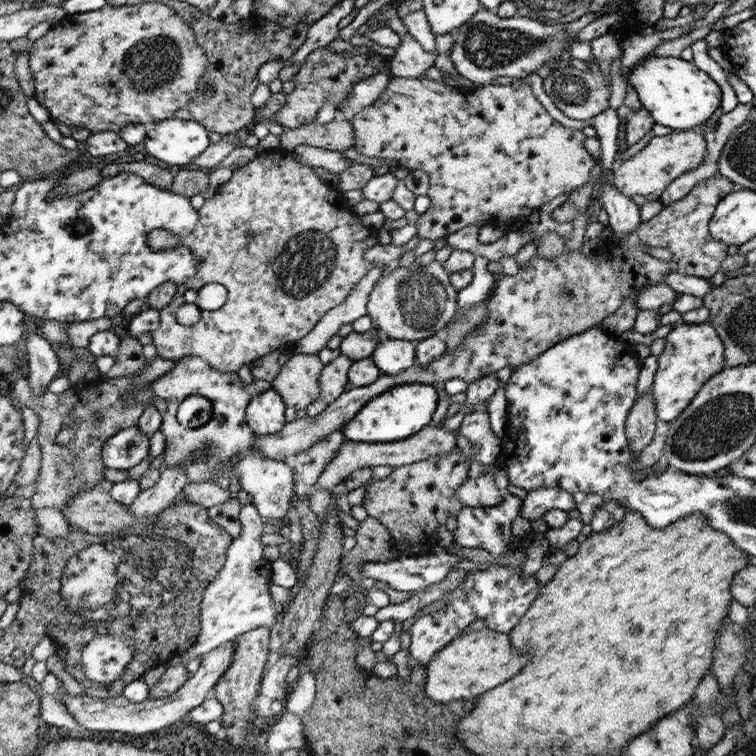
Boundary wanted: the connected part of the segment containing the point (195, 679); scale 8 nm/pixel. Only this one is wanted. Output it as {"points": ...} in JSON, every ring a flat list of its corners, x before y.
{"points":[[230,640,224,641,220,646,214,647,210,652,203,654,200,658,201,662,198,670,184,683,183,688,170,696,164,696,164,698,149,698,144,702,135,703,129,701,124,695,105,699,89,697,86,694,71,696,61,682,57,685,54,696,64,704,68,714,74,717,81,728,88,732,100,733,106,731,123,732,125,735,133,734,135,736,148,735,164,728,164,726,182,720,190,710,200,706,213,693,214,686,218,684,220,678,230,668,232,658,234,658,234,650,236,650,236,641]]}

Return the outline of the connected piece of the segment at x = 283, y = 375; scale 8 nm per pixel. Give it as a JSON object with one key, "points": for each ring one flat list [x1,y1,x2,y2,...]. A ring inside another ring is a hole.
{"points":[[318,353,293,354,282,366,280,374,270,382,271,388,282,396,287,406,296,411,307,411,321,397,318,378,324,366]]}

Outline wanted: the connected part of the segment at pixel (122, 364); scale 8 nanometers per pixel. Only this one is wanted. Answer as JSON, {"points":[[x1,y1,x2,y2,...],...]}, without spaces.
{"points":[[136,338,120,340,118,350,114,356,114,364,107,372,108,378,129,376,139,371,145,362,142,346]]}

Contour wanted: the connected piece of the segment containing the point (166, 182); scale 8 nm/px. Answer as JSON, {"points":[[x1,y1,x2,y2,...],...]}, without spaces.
{"points":[[145,161,109,164,102,169,102,175,106,176,106,178,120,174,120,172,138,174,138,176,141,176,148,184,152,184,152,186,156,186,156,188,161,188,162,190,171,190,170,186,172,186,174,182,173,178,175,177,174,169,170,169,159,163,152,165]]}

